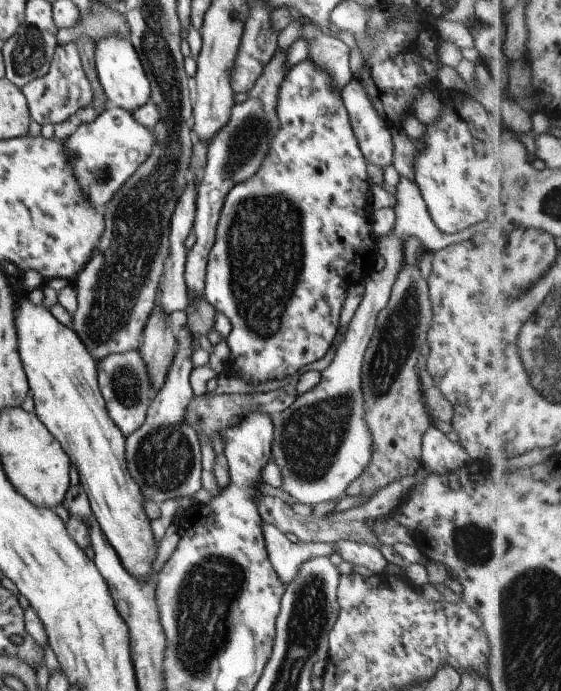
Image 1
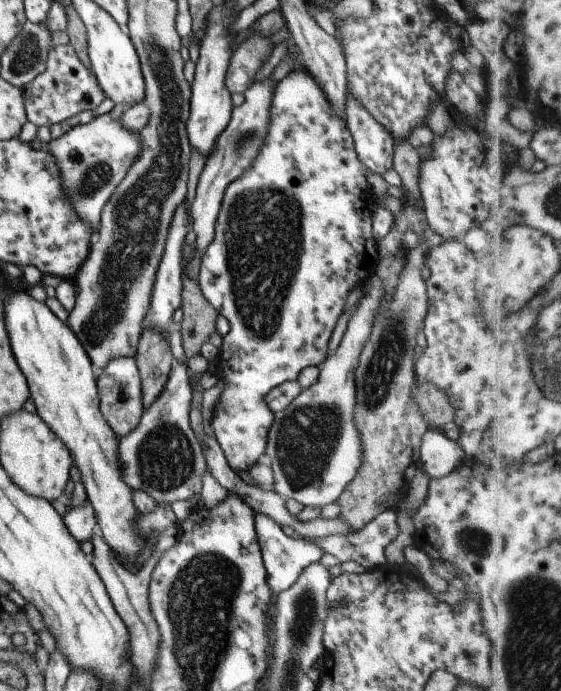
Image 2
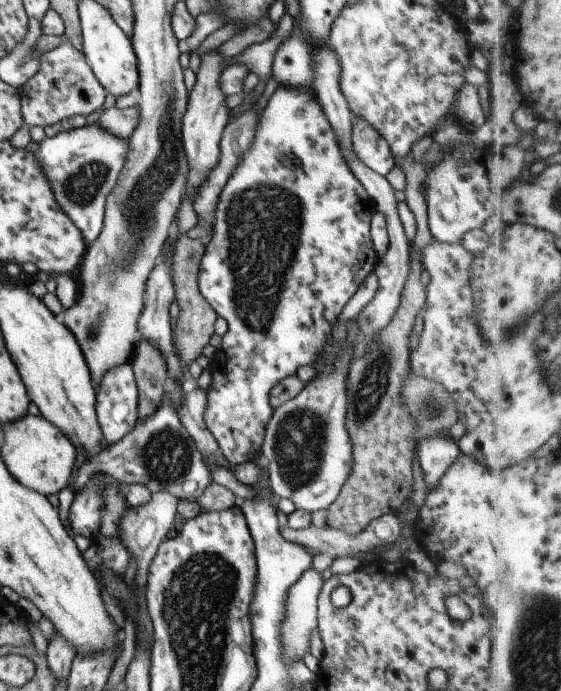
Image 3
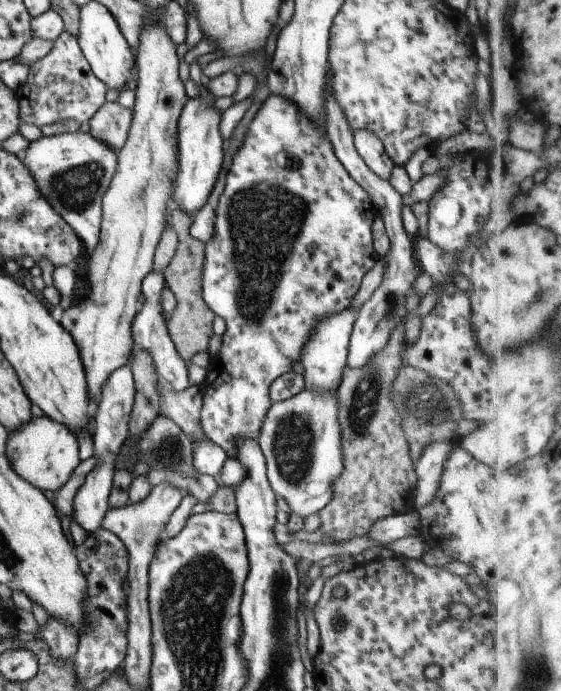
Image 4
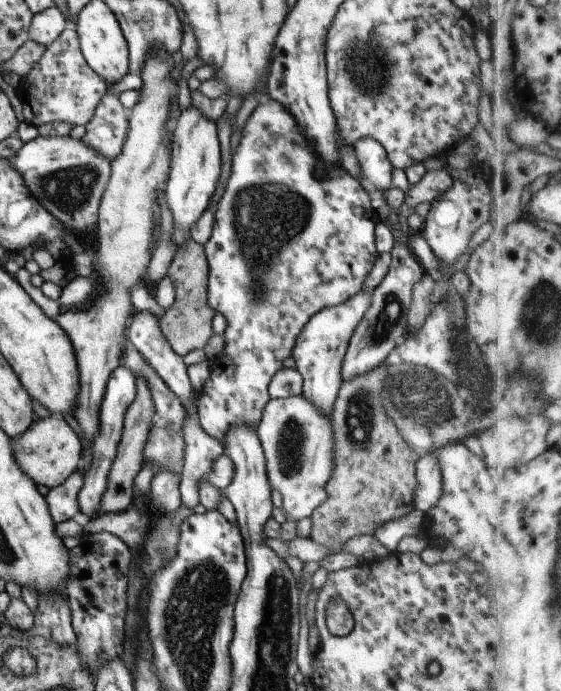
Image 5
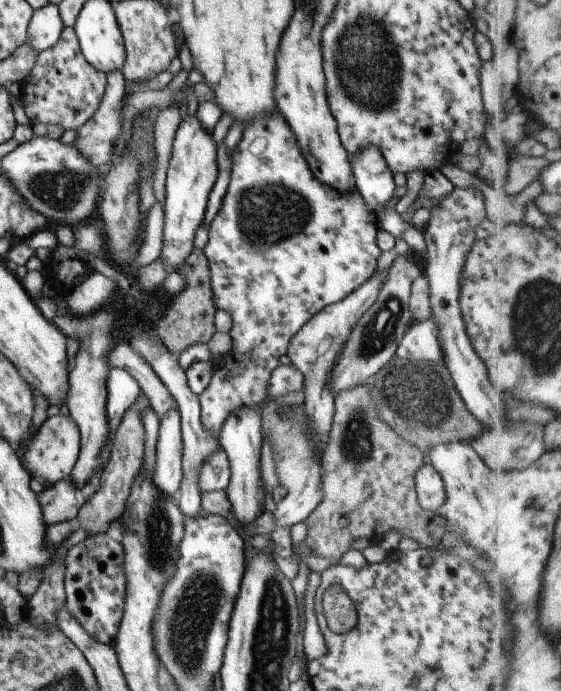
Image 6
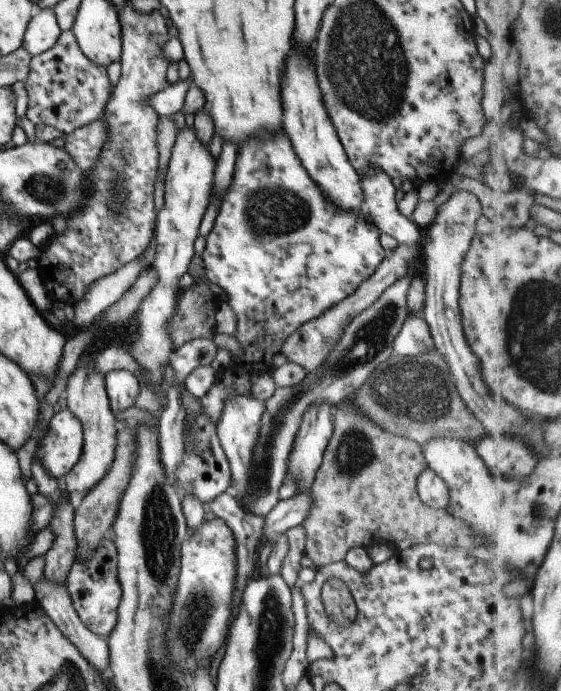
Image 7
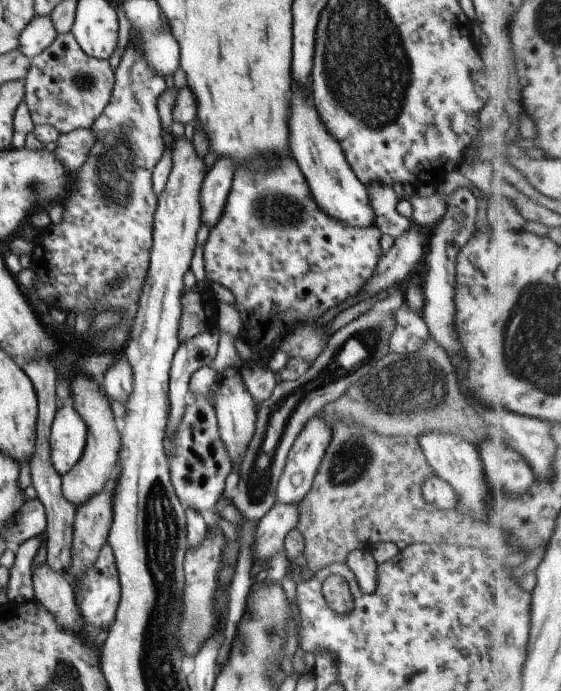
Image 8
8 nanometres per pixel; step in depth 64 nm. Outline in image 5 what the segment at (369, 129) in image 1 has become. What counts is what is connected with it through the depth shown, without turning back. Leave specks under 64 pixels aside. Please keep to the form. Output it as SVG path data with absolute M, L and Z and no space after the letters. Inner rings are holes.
M366 137L355 142L353 150L358 167L358 176L356 177L358 184L369 198L381 197L379 196L380 193L385 193L391 188L391 173L393 170L383 148L373 138Z

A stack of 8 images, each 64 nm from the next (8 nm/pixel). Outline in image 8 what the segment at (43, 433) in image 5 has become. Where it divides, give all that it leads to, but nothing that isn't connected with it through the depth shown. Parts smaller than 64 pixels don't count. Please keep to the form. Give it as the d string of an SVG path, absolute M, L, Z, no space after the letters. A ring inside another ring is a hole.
M69 403L55 411L49 437L49 462L58 475L71 470L85 446L85 423Z

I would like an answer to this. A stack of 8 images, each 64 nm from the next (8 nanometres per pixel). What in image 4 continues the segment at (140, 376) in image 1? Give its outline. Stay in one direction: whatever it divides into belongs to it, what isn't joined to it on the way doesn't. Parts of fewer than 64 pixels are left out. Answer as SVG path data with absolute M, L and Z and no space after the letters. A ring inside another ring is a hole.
M128 365L120 366L109 374L105 379L105 384L101 386L97 402L93 406L93 428L91 429L92 439L92 458L94 466L91 472L87 474L83 484L74 494L71 500L70 519L84 530L86 534L97 532L99 524L105 516L108 509L107 497L112 485L113 458L117 454L117 450L121 448L121 444L129 434L129 414L135 400L134 380L131 369Z

